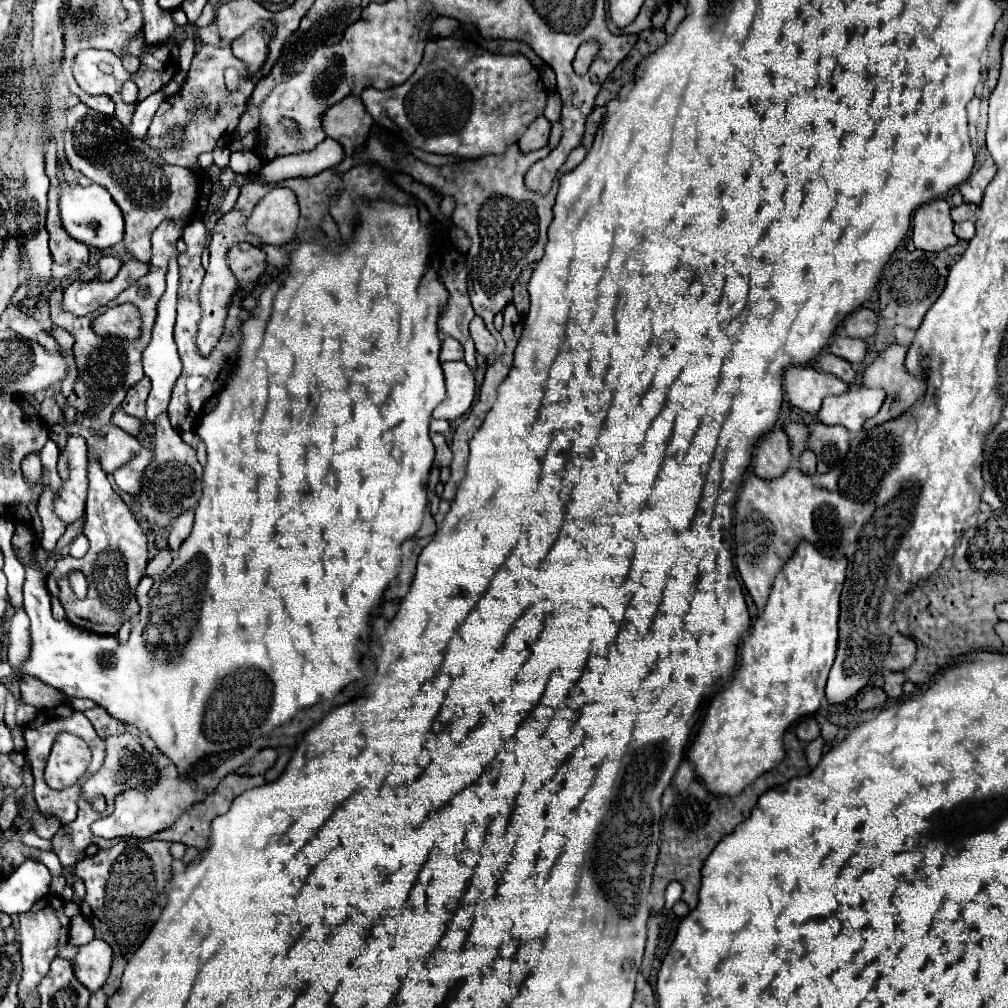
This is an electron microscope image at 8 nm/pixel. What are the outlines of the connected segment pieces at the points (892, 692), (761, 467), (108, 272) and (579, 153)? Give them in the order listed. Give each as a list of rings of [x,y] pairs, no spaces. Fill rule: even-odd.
[[[888,672],[884,678],[884,692],[892,698],[898,698],[902,694],[902,684],[906,682],[904,672]]]
[[[772,428],[756,446],[752,468],[758,478],[772,480],[792,466],[790,442],[782,428]]]
[[[104,256],[98,264],[100,264],[100,276],[98,276],[100,280],[112,280],[122,266],[122,262],[114,256]]]
[[[580,144],[578,148],[574,148],[574,150],[572,150],[572,154],[570,154],[570,156],[568,156],[568,160],[566,160],[566,170],[570,172],[578,162],[582,162],[582,160],[584,160],[584,156],[586,156],[586,152],[588,152],[588,150],[586,150],[582,144]]]

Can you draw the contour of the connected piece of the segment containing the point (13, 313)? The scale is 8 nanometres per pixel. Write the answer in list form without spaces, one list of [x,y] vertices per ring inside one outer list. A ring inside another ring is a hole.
[[[10,306],[10,308],[6,310],[6,318],[8,318],[10,328],[12,328],[16,334],[20,334],[22,338],[36,340],[36,342],[40,342],[42,346],[48,346],[48,344],[52,342],[52,344],[54,344],[54,352],[64,356],[64,350],[62,350],[60,344],[50,336],[50,332],[44,330],[34,318],[30,318],[30,316],[26,316],[24,312],[20,312],[16,306]]]

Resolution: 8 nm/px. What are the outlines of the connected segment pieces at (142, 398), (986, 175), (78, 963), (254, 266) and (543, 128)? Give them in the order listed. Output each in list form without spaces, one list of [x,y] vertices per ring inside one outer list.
[[[142,378],[136,386],[132,386],[132,390],[128,390],[124,402],[122,402],[122,410],[130,416],[136,418],[144,418],[146,416],[146,398],[148,398],[148,390],[150,390],[150,382],[148,378]]]
[[[984,164],[976,172],[972,172],[972,176],[964,184],[960,184],[960,192],[964,196],[964,202],[980,204],[982,196],[984,196],[984,190],[990,184],[990,180],[994,178],[994,174],[996,174],[994,164],[988,164],[988,166]]]
[[[92,940],[86,946],[80,946],[76,958],[72,960],[76,978],[90,990],[96,992],[102,988],[110,974],[112,948],[104,940]]]
[[[236,244],[228,252],[228,266],[236,274],[242,290],[252,290],[266,270],[266,254],[252,244]]]
[[[538,116],[530,128],[526,130],[526,134],[520,138],[520,152],[528,154],[532,150],[544,148],[548,144],[548,134],[550,134],[550,122],[546,120],[546,116]]]

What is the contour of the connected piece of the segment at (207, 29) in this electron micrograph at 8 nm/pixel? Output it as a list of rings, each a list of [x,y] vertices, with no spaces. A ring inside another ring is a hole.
[[[215,23],[199,28],[197,31],[197,36],[202,43],[212,44],[217,47],[221,46],[221,38]]]

